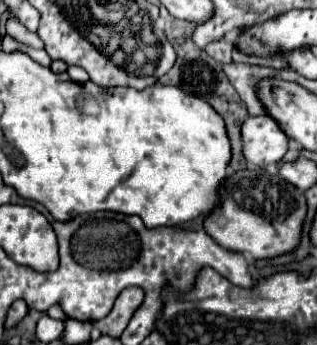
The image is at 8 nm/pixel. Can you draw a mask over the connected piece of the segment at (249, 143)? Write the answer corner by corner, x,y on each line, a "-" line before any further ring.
271,115
249,117
243,123
243,153
247,163
267,167
279,163
289,149
289,139

